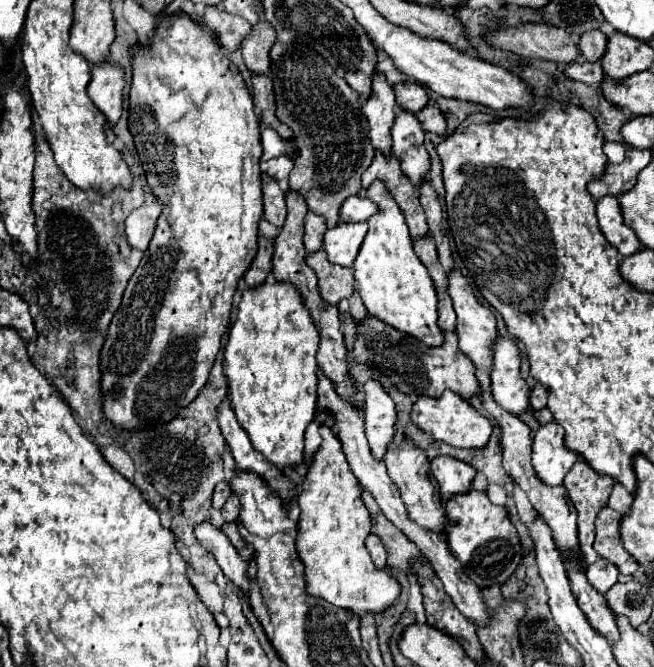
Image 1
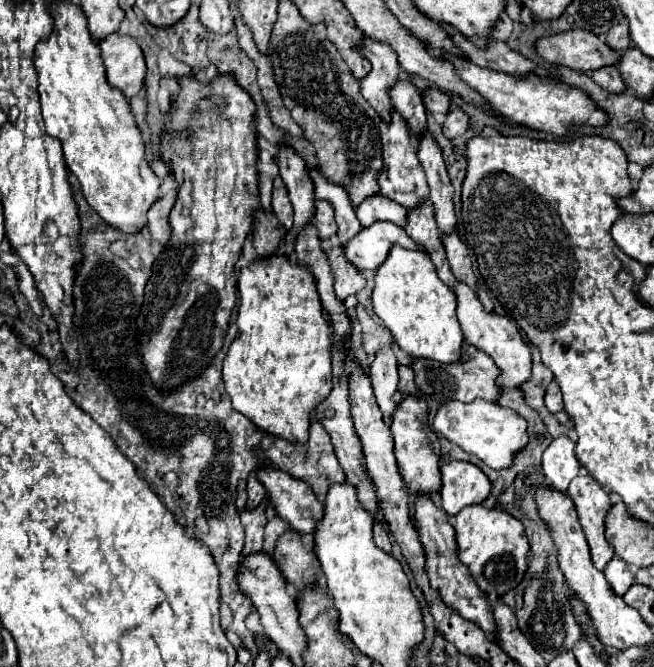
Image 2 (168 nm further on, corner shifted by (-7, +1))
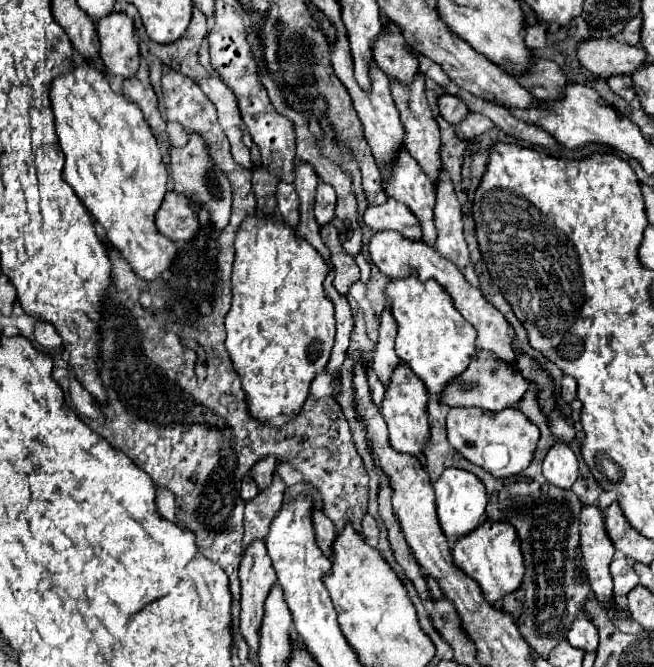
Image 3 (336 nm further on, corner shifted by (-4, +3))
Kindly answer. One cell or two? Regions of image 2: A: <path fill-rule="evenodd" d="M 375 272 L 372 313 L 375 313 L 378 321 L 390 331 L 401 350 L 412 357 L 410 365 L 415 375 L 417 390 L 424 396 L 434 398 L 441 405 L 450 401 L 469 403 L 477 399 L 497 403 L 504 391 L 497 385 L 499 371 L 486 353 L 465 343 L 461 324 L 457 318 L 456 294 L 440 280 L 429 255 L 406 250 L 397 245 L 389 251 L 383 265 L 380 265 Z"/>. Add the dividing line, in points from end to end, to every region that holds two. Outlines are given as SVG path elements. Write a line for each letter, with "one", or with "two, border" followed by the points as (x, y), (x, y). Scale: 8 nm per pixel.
A: two, border (465, 343), (462, 346), (461, 358), (452, 363), (446, 364), (426, 357), (412, 358)

